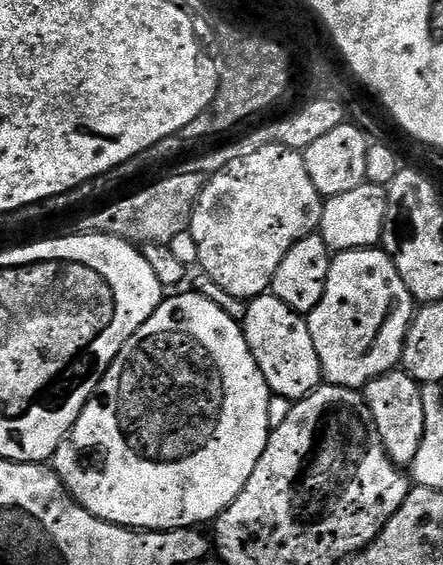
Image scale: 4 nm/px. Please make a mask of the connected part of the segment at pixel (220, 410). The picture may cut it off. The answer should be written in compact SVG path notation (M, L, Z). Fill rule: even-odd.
M193 289L187 291L187 295L163 298L152 317L148 317L148 321L144 321L144 325L140 325L140 329L132 333L124 349L120 349L116 361L112 361L108 373L104 373L88 405L84 405L76 425L72 425L72 429L56 449L52 460L55 473L62 478L62 484L70 492L74 502L98 519L103 519L105 523L115 523L117 527L128 527L135 531L175 531L181 527L194 529L202 525L198 523L209 524L217 520L222 512L229 509L232 501L240 497L244 485L248 485L248 477L252 477L252 469L256 469L256 461L260 461L270 440L272 428L268 421L268 405L272 392L268 381L264 381L264 373L260 373L260 365L256 365L256 357L252 357L252 349L248 349L241 322L228 317L224 309L212 305L208 297Z

